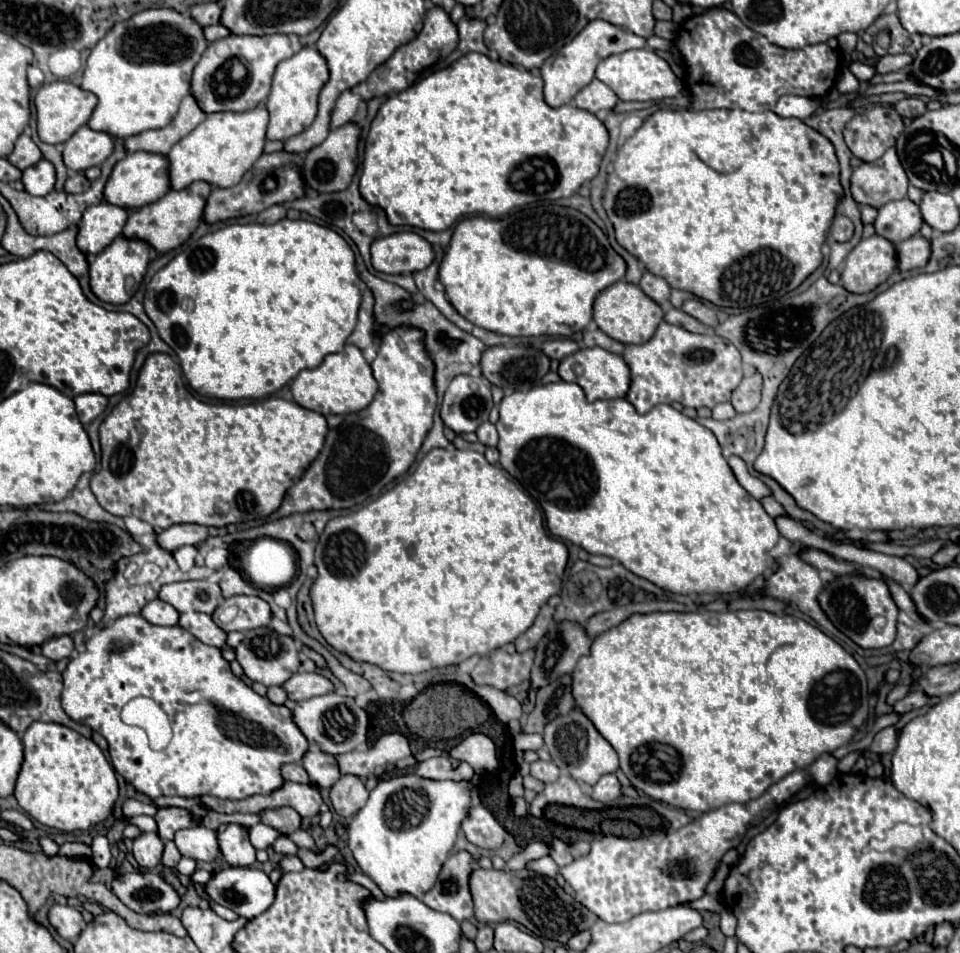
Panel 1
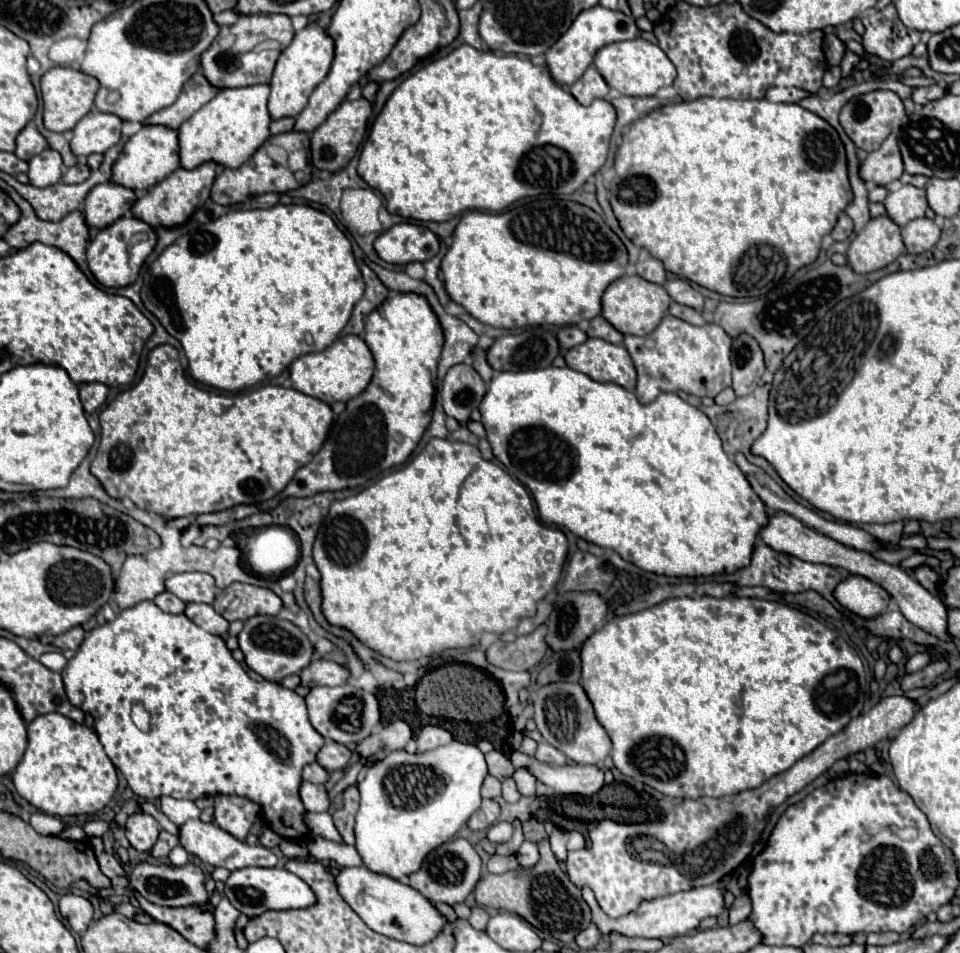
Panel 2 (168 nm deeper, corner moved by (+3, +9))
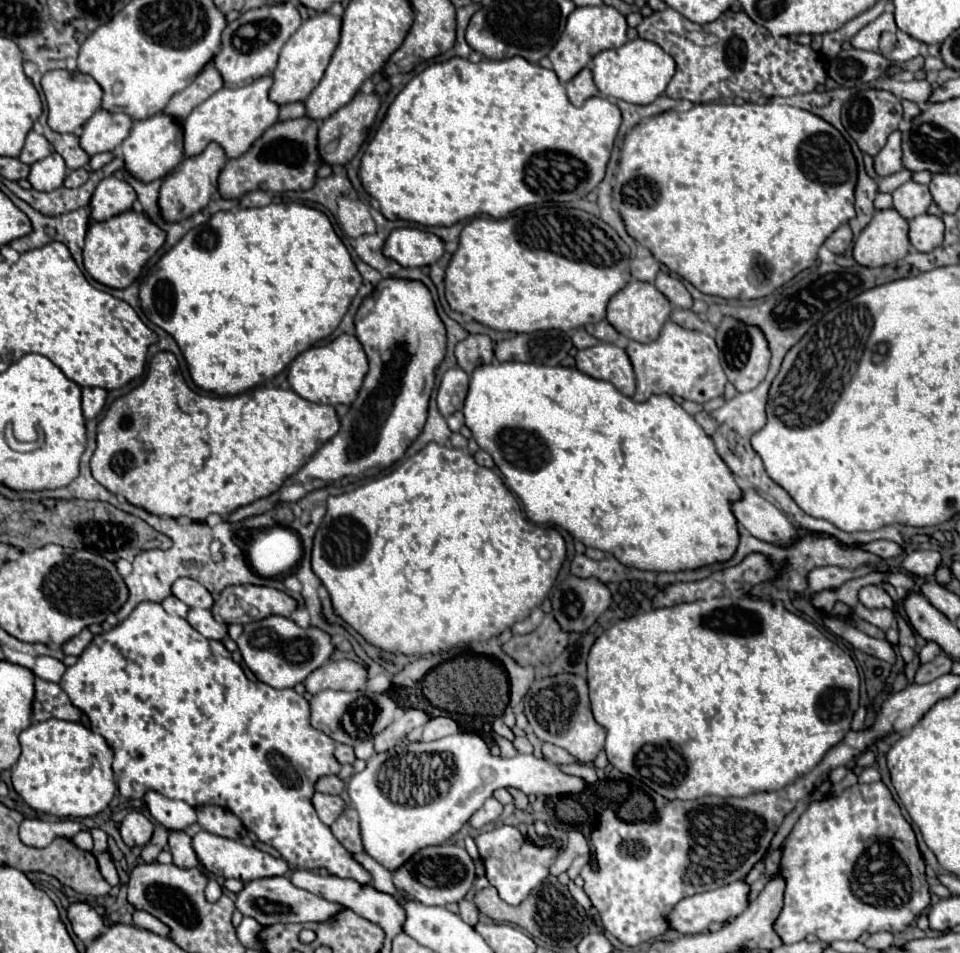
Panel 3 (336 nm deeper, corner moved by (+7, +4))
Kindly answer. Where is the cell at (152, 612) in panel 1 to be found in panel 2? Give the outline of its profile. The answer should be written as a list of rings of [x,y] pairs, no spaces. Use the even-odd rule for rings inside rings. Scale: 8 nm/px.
[[[161,592],[161,594],[157,594],[157,598],[153,598],[153,602],[155,602],[161,610],[165,610],[165,612],[169,612],[169,614],[181,614],[181,612],[185,610],[185,604],[183,604],[177,596],[173,596],[171,592]]]

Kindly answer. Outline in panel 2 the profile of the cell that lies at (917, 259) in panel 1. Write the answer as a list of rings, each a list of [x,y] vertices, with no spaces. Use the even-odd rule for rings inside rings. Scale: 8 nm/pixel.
[[[917,218],[901,228],[901,236],[903,236],[907,254],[927,252],[929,248],[935,246],[935,242],[939,240],[939,234],[941,230],[935,226],[935,222],[927,218]]]

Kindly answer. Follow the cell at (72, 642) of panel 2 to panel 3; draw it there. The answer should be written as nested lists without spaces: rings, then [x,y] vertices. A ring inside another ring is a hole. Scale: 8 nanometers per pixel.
[[[85,629],[85,631],[81,631],[79,635],[75,635],[73,639],[69,639],[67,643],[63,643],[63,651],[65,651],[67,655],[75,655],[75,657],[79,657],[79,655],[83,653],[83,649],[91,643],[91,639],[93,639],[91,631]]]

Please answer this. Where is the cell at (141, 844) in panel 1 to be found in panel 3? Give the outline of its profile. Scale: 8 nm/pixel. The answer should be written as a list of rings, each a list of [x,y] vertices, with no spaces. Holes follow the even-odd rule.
[[[131,811],[121,821],[121,837],[129,847],[147,845],[151,835],[153,835],[153,823],[143,813]]]

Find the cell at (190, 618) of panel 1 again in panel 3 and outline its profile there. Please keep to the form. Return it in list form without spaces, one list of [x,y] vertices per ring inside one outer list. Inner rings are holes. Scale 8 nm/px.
[[[189,609],[187,621],[191,627],[195,627],[207,639],[221,641],[227,635],[227,625],[215,621],[211,611],[207,611],[207,609]]]

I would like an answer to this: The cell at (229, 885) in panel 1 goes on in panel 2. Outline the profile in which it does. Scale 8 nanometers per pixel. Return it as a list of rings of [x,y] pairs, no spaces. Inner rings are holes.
[[[249,866],[245,870],[233,870],[229,878],[225,880],[223,888],[225,898],[245,916],[255,918],[263,914],[265,910],[289,910],[289,908],[307,908],[315,904],[315,896],[311,888],[297,878],[295,874],[283,870],[283,868],[255,868]]]

